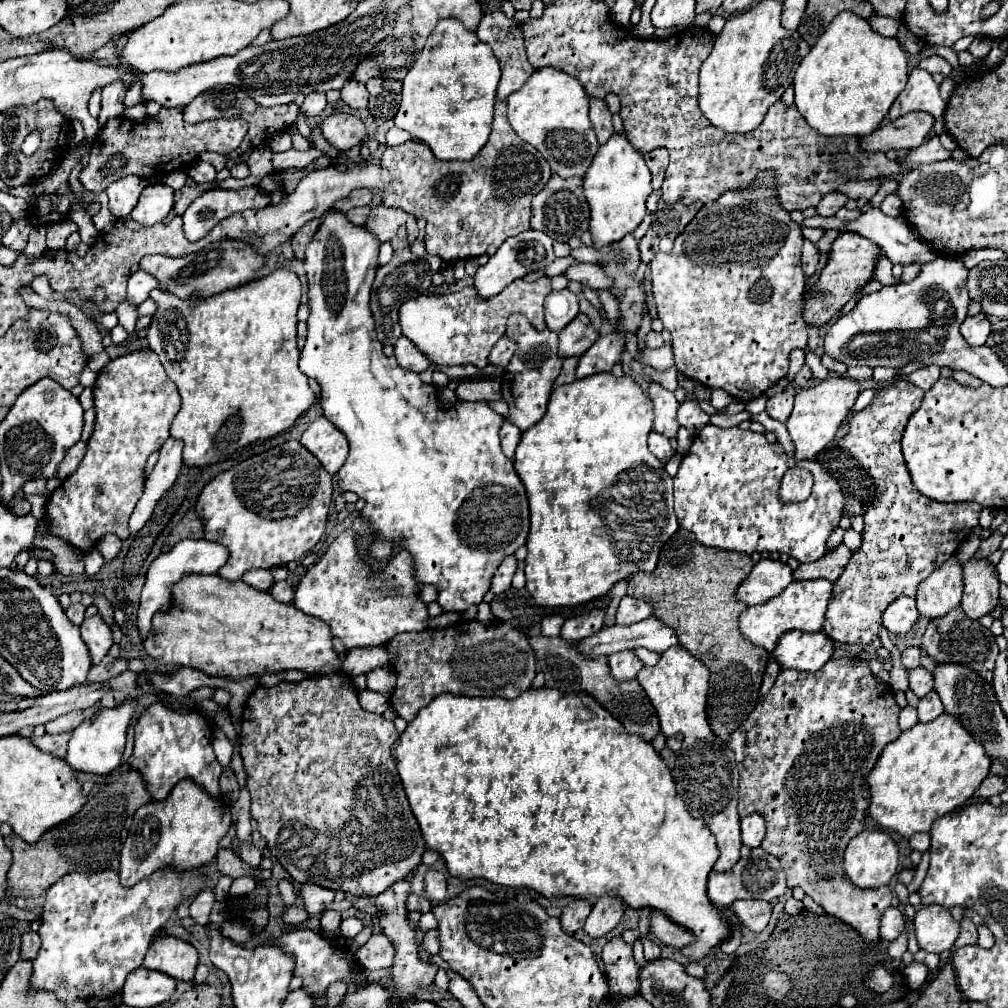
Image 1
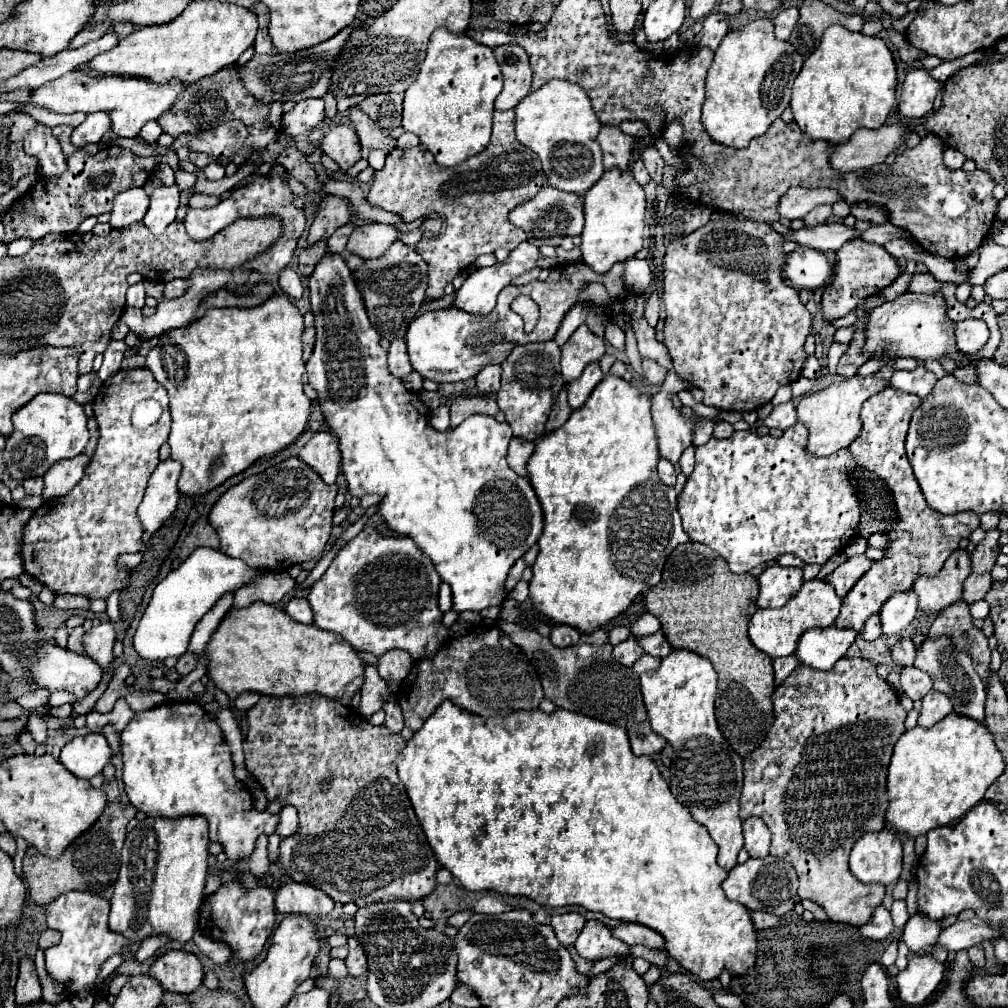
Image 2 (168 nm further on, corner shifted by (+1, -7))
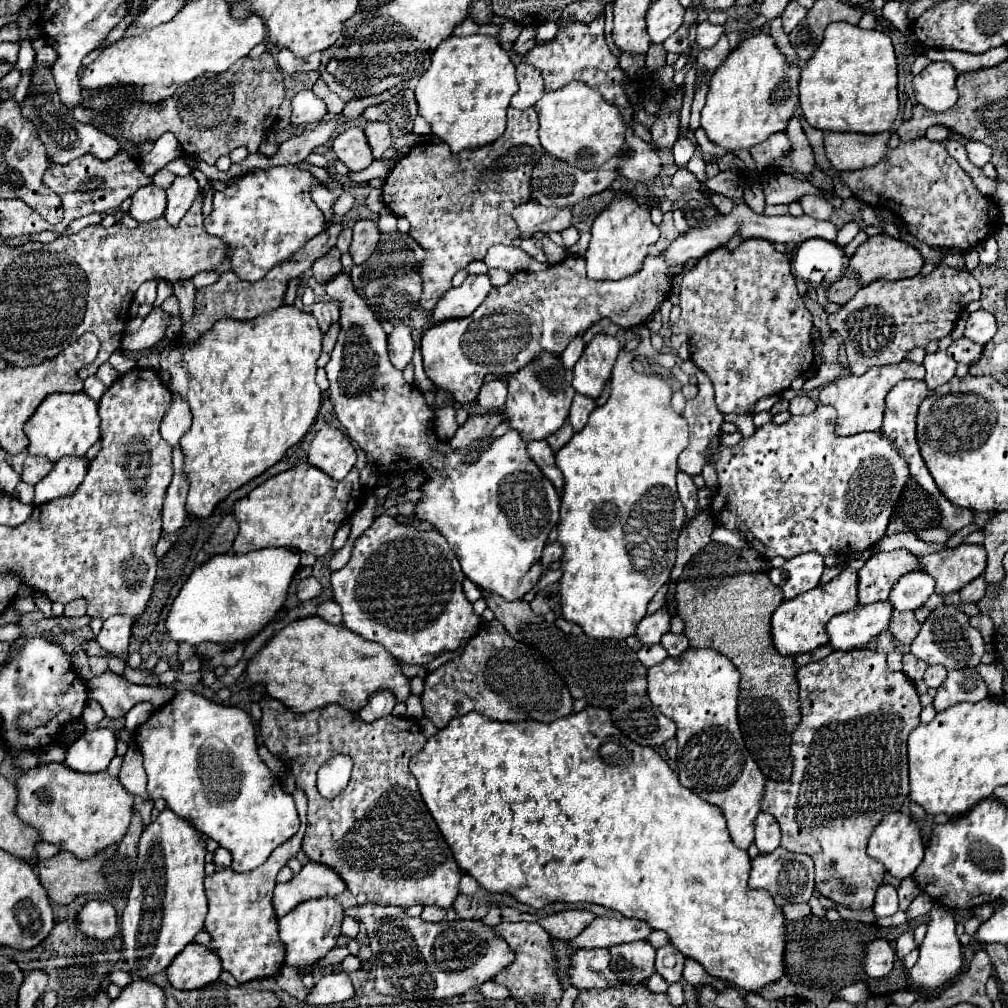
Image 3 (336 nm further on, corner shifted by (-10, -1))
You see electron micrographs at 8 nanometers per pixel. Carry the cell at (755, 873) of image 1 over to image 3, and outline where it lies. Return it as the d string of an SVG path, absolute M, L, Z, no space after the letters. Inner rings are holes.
M777 848L771 854L759 854L753 860L751 876L749 876L749 886L753 888L763 888L769 890L777 906L787 906L787 904L801 904L809 902L809 898L815 892L815 882L813 882L813 860L807 854L797 854L789 852L785 848Z

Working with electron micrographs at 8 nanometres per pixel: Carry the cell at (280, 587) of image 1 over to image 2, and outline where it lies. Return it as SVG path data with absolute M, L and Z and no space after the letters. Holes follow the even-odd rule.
M290 598L288 604L284 606L284 610L288 612L290 618L294 618L296 622L302 624L312 624L312 610L306 598Z

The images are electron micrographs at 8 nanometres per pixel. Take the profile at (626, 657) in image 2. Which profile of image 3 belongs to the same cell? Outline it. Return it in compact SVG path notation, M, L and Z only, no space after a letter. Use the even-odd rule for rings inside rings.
M661 608L653 614L647 614L637 628L637 638L641 640L641 644L657 644L661 640L663 634L667 634L671 628L671 612Z

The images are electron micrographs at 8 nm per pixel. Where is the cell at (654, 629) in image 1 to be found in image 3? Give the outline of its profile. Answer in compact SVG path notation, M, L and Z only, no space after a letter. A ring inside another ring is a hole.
M667 632L667 634L661 638L661 646L669 652L669 656L681 656L681 654L689 648L689 640L687 640L685 634Z

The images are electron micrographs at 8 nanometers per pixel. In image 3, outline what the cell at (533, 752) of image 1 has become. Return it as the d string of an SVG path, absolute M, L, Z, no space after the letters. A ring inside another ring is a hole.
M587 708L587 710L583 710L583 712L571 714L571 718L559 718L559 722L551 722L551 724L543 724L543 722L535 722L535 720L531 720L531 722L515 722L515 724L513 724L513 722L495 722L495 720L489 720L489 718L481 716L481 714L471 712L471 714L465 714L463 718L455 718L455 722L451 722L447 728L439 730L435 736L431 736L431 738L427 740L427 746L425 746L419 754L415 754L415 756L411 758L409 770L411 770L411 774L415 776L415 780L417 780L417 784L419 784L419 792L421 792L423 802L427 804L427 808L429 808L431 816L435 818L441 834L445 836L447 844L451 846L455 862L459 864L459 868L461 868L465 874L471 874L485 890L489 890L489 892L499 892L499 894L509 894L509 896L513 896L517 902L527 904L527 906L533 906L535 910L541 910L541 908L545 908L547 904L553 904L553 902L569 902L569 904L589 902L589 904L601 904L601 906L605 906L605 908L611 908L611 910L619 912L619 914L625 916L625 918L643 920L643 922L647 922L653 930L663 930L663 932L669 936L671 944L673 944L677 950L681 950L687 958L699 962L711 976L721 978L721 980L727 980L729 984L739 986L739 988L745 988L747 992L753 992L753 994L759 994L767 984L777 982L777 980L785 974L785 916L783 916L781 908L775 906L775 902L773 902L773 898L771 898L771 894L769 894L767 890L751 890L751 888L747 886L749 870L751 870L751 858L749 858L747 850L741 850L741 848L735 848L735 846L733 846L731 836L729 836L729 830L727 830L727 820L725 820L721 808L715 806L715 804L709 804L709 802L701 800L695 792L683 788L681 782L679 782L679 778L677 778L677 774L667 766L667 762L665 762L653 748L643 748L643 746L631 742L625 734L619 734L619 730L615 730L615 726L611 726L609 712L607 712L607 710L603 710L603 708Z

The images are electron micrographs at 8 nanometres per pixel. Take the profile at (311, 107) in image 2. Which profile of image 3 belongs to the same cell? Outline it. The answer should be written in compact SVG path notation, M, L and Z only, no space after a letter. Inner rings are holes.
M301 90L291 100L293 112L291 112L291 124L311 124L321 120L327 114L327 106L323 106L323 100L315 96L311 90Z

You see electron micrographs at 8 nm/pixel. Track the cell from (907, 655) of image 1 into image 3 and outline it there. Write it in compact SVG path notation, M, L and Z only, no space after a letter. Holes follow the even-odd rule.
M893 612L891 616L891 624L889 624L889 632L905 646L909 646L915 640L915 634L919 632L919 622L915 620L913 612Z

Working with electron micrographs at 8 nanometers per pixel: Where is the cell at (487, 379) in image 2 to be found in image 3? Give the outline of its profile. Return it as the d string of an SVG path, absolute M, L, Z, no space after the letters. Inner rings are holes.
M491 380L491 382L483 384L483 388L477 396L477 404L489 412L501 412L505 398L507 398L507 386L499 380Z

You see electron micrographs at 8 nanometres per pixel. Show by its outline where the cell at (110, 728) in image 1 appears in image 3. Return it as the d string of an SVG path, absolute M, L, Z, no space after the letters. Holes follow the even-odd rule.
M95 728L87 730L67 748L65 764L75 772L95 774L107 770L113 756L115 756L115 734L107 728Z

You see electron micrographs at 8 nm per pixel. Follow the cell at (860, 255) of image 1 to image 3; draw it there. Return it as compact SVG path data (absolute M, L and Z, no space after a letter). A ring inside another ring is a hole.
M879 234L879 236L871 236L867 242L863 242L857 252L851 256L849 260L849 266L845 270L845 274L829 286L827 290L827 298L829 302L835 302L835 304L845 304L847 300L851 300L855 296L857 290L861 290L865 284L873 282L873 280L901 280L901 278L913 278L919 274L921 266L923 266L923 256L917 248L913 248L911 244L903 242L903 240L897 240L897 238L891 238L887 234Z

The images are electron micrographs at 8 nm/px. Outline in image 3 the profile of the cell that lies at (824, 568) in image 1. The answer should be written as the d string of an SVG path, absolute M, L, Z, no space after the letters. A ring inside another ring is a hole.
M905 548L879 552L859 570L859 602L873 604L875 600L887 600L891 586L901 578L901 574L921 568L919 558Z

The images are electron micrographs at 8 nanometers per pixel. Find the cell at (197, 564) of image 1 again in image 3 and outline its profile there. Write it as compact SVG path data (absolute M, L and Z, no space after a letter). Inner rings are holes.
M263 548L245 556L219 554L193 570L175 598L167 632L175 642L197 646L201 642L223 644L231 650L237 642L245 642L273 622L287 600L289 584L299 568L299 552L289 548Z

